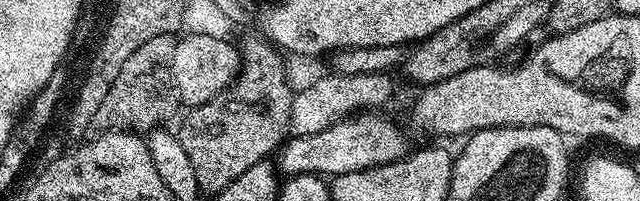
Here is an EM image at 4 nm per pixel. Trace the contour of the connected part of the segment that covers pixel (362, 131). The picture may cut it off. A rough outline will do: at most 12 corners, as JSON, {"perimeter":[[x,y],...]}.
{"perimeter":[[362,112],[291,137],[277,169],[333,176],[406,157],[401,128]]}

